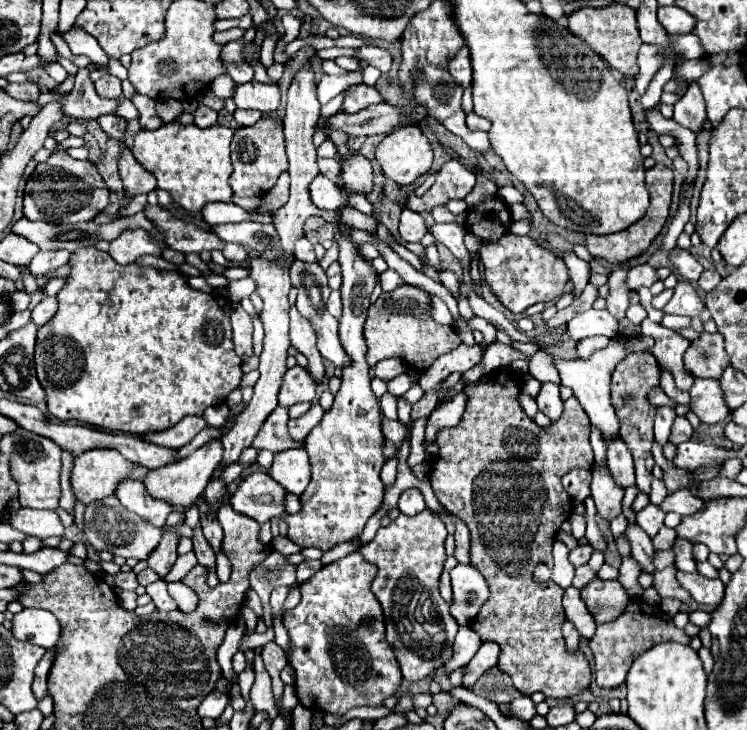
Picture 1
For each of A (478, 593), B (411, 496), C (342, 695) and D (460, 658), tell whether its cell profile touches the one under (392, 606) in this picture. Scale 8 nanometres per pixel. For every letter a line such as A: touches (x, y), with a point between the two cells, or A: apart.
A: touches (452, 616)
B: touches (413, 515)
C: touches (382, 610)
D: touches (452, 647)

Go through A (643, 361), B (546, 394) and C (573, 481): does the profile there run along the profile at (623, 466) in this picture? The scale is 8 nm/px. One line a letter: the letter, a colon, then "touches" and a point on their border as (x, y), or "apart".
A: touches (631, 455)
B: apart
C: apart

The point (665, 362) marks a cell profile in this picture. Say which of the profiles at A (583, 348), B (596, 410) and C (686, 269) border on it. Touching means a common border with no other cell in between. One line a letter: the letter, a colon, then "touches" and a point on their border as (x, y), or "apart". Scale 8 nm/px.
A: apart
B: touches (652, 340)
C: apart

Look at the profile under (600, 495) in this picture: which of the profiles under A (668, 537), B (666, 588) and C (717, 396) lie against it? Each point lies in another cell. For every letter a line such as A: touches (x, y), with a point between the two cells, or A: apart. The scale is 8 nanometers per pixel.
A: apart
B: apart
C: apart

